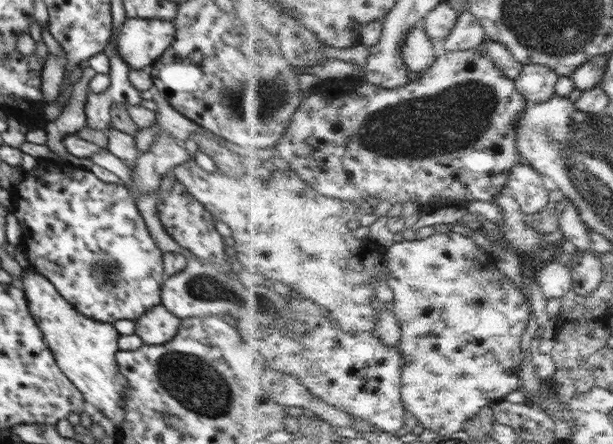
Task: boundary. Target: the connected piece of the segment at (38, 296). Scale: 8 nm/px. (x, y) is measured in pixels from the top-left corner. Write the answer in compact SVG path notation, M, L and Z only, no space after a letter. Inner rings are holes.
M26 268L21 278L21 288L29 303L29 314L43 333L57 366L82 392L84 400L112 420L118 428L123 424L124 404L128 380L120 374L115 357L119 352L118 333L112 323L97 322L78 313L42 273Z

